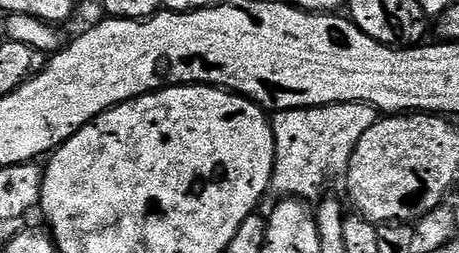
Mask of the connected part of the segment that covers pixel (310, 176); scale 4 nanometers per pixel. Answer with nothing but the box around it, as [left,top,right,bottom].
[270,102,379,199]

